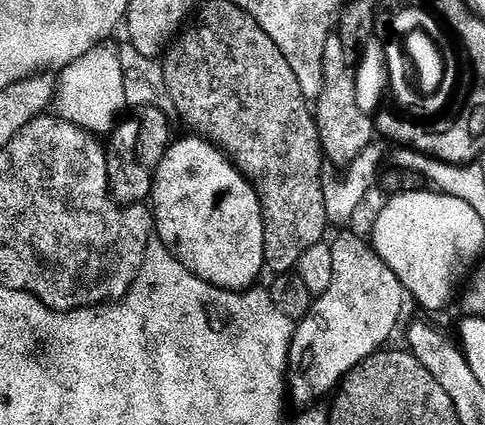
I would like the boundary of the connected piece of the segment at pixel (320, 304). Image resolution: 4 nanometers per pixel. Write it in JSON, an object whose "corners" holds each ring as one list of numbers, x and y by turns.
{"corners":[[356,234,331,239,334,260,330,288,313,301,310,312,295,323,288,349,286,386,304,404,320,400,333,383,342,381,356,365,389,345,396,325,402,322,402,298,406,293,398,276,380,259,371,241]]}

